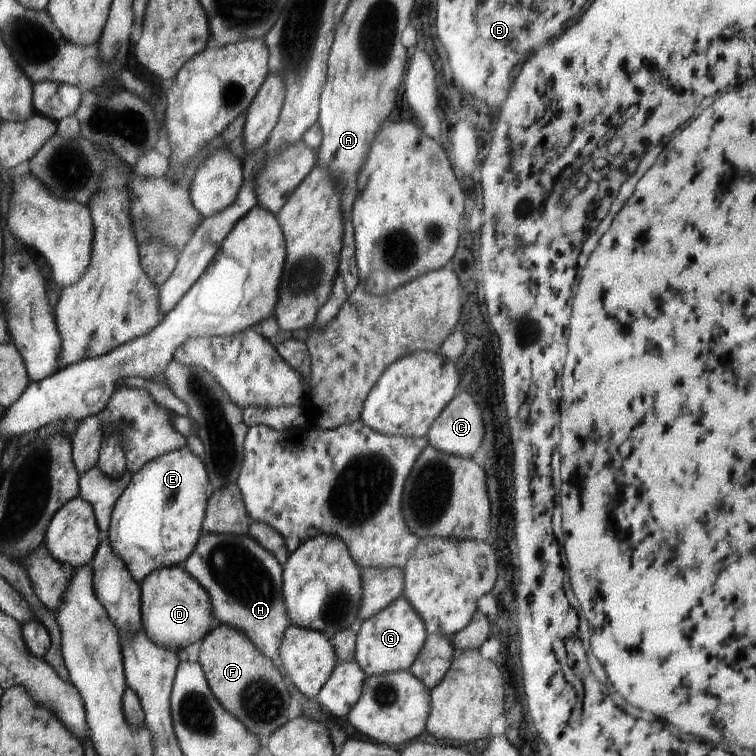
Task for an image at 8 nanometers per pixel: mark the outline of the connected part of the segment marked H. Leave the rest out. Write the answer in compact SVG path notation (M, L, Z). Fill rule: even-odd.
M202 532L192 554L183 562L184 570L196 579L202 588L208 592L213 616L221 623L241 630L254 646L263 652L272 662L279 660L279 646L289 625L289 616L283 596L283 568L276 557L264 550L260 543L248 535L233 535L230 533Z

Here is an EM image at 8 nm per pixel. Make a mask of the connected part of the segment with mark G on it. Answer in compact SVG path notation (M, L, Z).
M403 595L370 618L361 620L355 630L355 661L368 676L409 671L428 636L421 616Z

